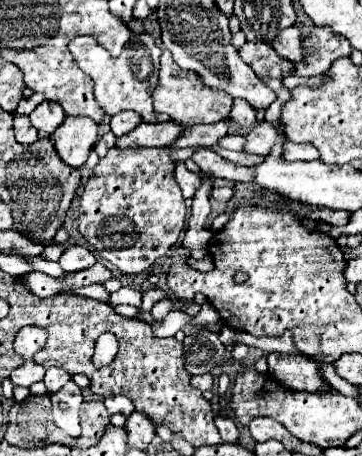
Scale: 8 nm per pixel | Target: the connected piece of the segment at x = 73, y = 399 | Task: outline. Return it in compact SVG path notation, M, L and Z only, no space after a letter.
M69 381L65 387L61 387L57 393L51 395L53 401L53 421L67 433L67 435L79 435L79 407L83 403L81 387L77 387L73 381Z

